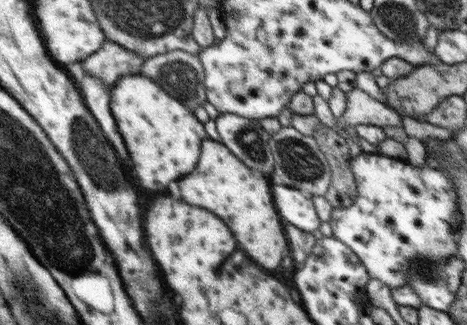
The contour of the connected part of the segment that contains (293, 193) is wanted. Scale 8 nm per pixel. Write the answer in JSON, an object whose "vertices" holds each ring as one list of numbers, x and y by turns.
{"vertices":[[275,184,273,199,277,213,285,219,283,222,289,222,307,233,319,229,320,220,311,195,291,186]]}

